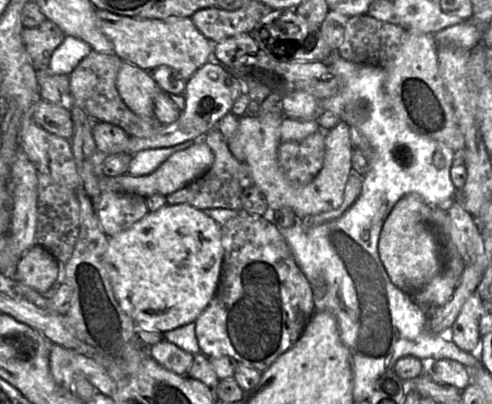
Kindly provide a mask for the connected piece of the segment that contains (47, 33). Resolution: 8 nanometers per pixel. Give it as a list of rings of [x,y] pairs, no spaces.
[[[45,19],[37,27],[23,28],[23,43],[36,71],[48,69],[54,50],[63,42],[65,36],[49,19]]]

